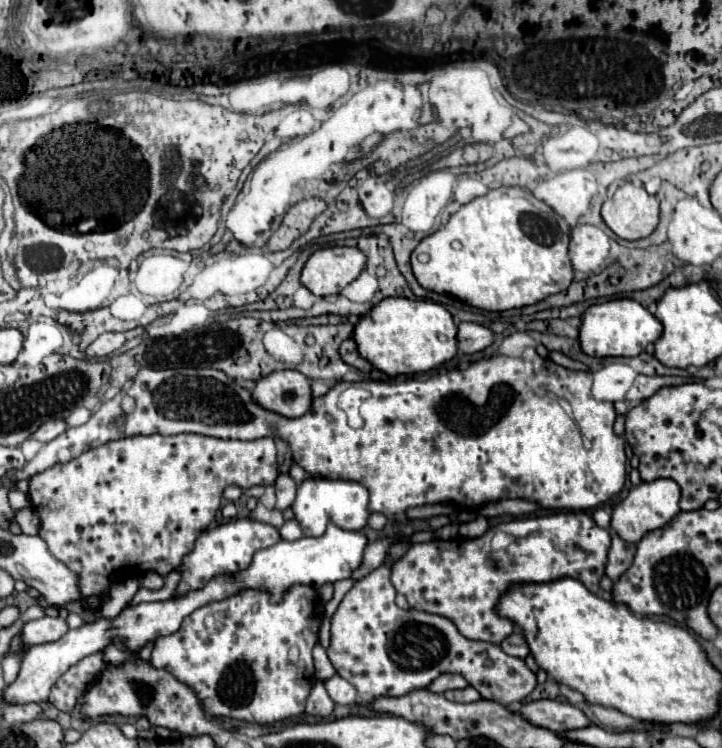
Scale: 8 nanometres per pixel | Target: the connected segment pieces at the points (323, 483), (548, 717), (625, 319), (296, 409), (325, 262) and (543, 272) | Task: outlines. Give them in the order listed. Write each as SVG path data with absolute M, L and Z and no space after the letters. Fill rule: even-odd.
M307 478L297 488L297 496L293 502L295 520L299 522L305 536L321 536L327 524L335 524L343 530L363 530L367 526L369 510L369 492L365 486L347 480L325 480L325 478Z
M537 700L521 706L521 716L525 716L531 724L541 728L549 728L553 732L567 732L575 728L585 728L591 720L573 704L557 702L557 700Z
M617 298L603 304L593 304L583 314L579 342L585 354L595 358L605 356L639 356L647 344L655 342L663 332L663 324L639 302L631 298Z
M279 370L257 382L253 398L271 412L297 418L311 410L311 382L297 370Z
M323 248L315 252L303 272L301 284L315 296L339 294L365 268L365 254L357 248Z
M493 188L485 196L471 200L451 216L443 230L423 238L413 250L411 266L417 282L433 292L451 294L469 306L481 310L501 312L537 304L543 298L565 292L573 280L573 268L567 256L569 226L553 208L537 200L523 188Z

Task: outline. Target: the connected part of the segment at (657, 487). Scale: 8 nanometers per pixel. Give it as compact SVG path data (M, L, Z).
M659 478L655 482L641 482L639 486L631 488L627 498L615 506L611 514L611 530L621 536L625 542L639 542L645 532L651 532L653 528L665 526L673 516L677 516L679 508L679 496L681 490L675 480Z

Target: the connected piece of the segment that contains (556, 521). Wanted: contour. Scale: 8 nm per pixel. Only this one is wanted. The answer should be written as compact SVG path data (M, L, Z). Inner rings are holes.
M555 512L539 518L525 518L525 520L511 520L497 526L491 526L483 536L471 540L431 540L425 544L411 544L401 558L391 558L387 554L385 566L391 570L391 582L399 594L403 594L411 608L445 616L457 624L463 636L471 640L489 640L493 644L501 644L505 636L513 632L513 622L501 618L495 612L495 604L507 586L517 582L553 582L563 576L571 576L581 580L591 592L599 592L599 580L605 574L607 564L607 550L611 546L611 536L607 530L599 528L591 516L585 512ZM495 532L507 532L513 536L513 542L503 550L491 550L491 538Z

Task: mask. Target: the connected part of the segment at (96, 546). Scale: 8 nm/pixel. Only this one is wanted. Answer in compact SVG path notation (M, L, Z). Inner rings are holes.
M151 434L151 436L129 436L129 438L121 438L121 440L111 440L103 446L91 448L87 452L83 452L81 456L69 460L67 464L55 464L35 476L31 476L31 504L33 510L37 510L37 516L41 520L39 526L39 536L47 542L49 552L61 560L65 566L69 566L69 570L73 570L79 576L79 588L81 588L81 600L85 604L85 608L89 612L99 612L103 596L109 592L111 582L115 578L141 578L145 572L157 572L163 578L175 570L183 556L187 556L193 550L195 540L201 536L201 532L213 522L219 506L221 506L221 498L223 498L223 490L231 484L239 486L241 490L247 490L251 486L271 486L277 480L277 454L275 454L275 442L273 438L259 438L253 442L241 442L241 440L223 440L223 438L213 438L213 436L203 436L203 434L175 434L175 436L161 436L161 434Z

